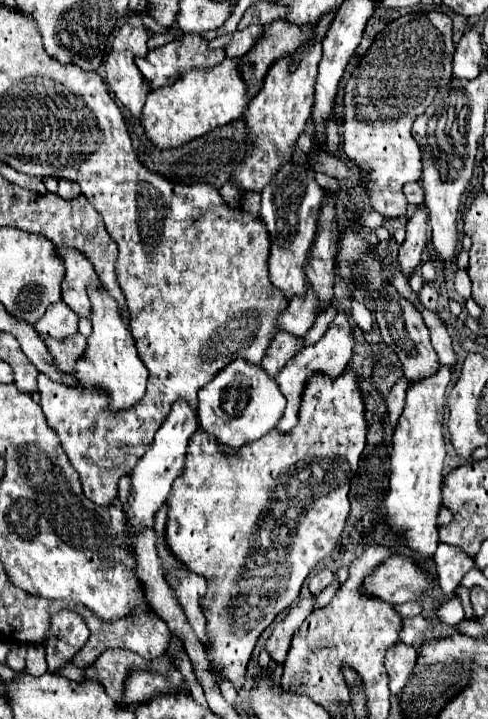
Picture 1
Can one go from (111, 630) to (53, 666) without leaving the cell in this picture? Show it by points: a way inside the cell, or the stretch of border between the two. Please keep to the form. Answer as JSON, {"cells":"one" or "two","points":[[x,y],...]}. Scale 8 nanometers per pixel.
{"cells":"two","points":[[71,662],[73,656],[77,652],[80,652],[82,650],[82,647],[86,645],[90,636],[90,630],[86,625],[83,615]]}

